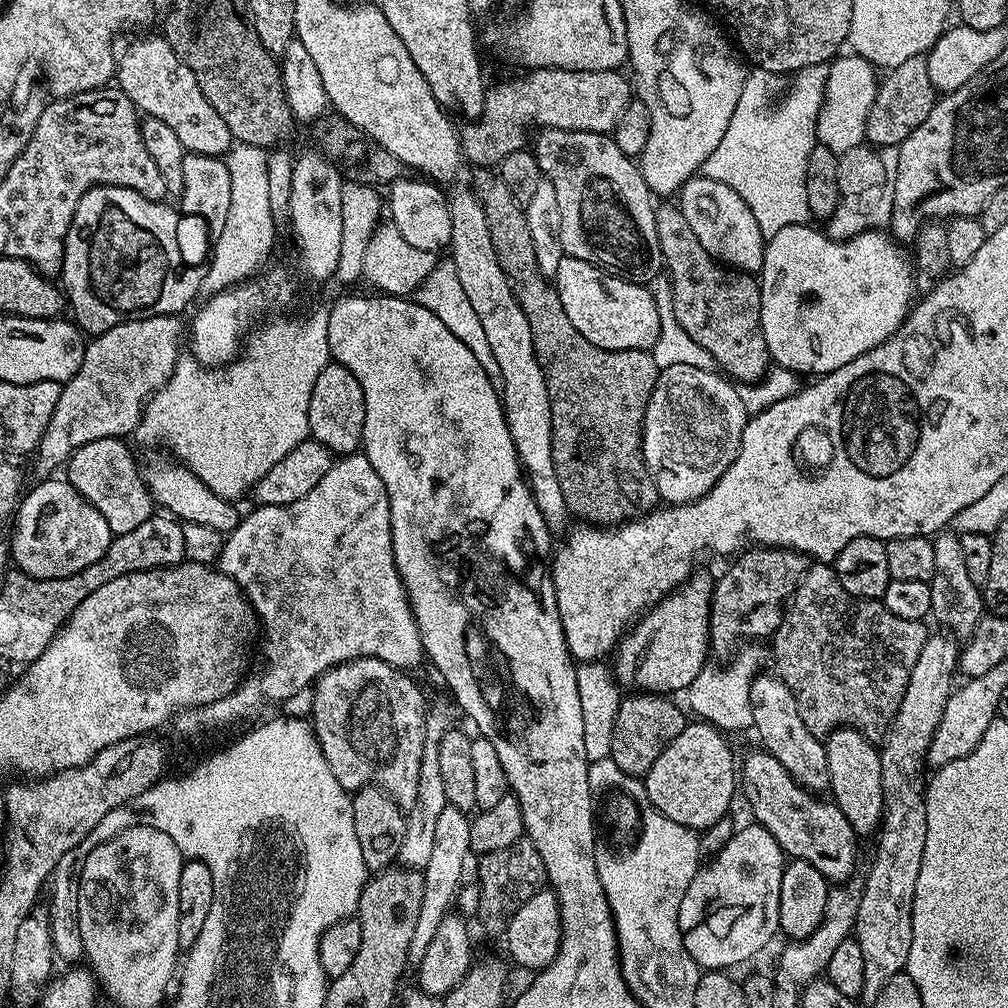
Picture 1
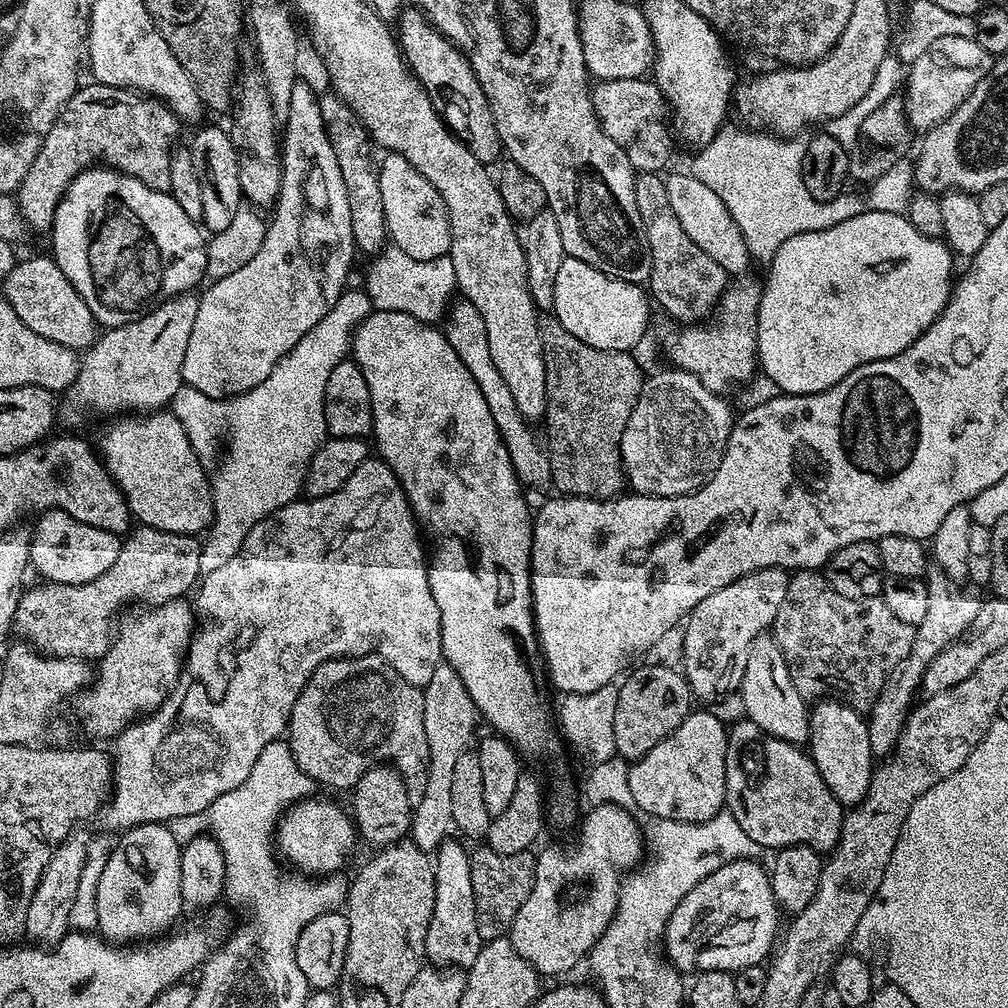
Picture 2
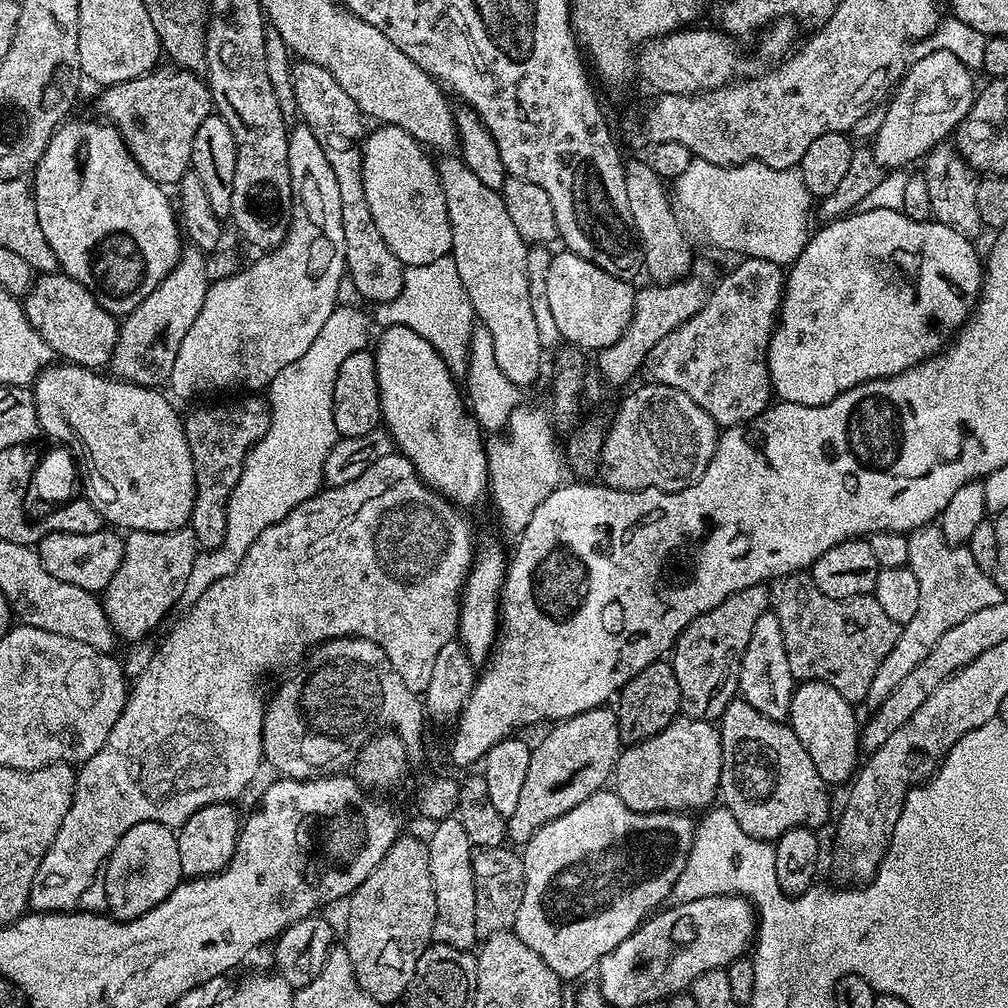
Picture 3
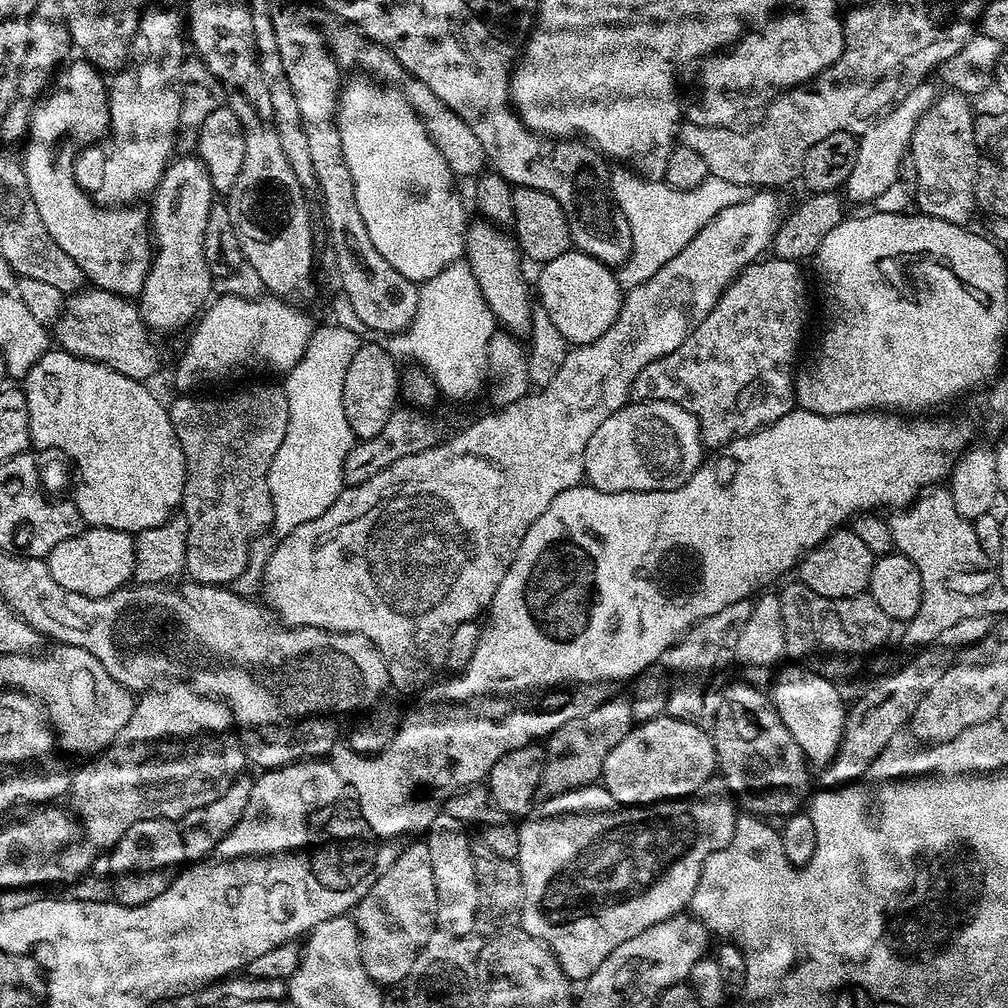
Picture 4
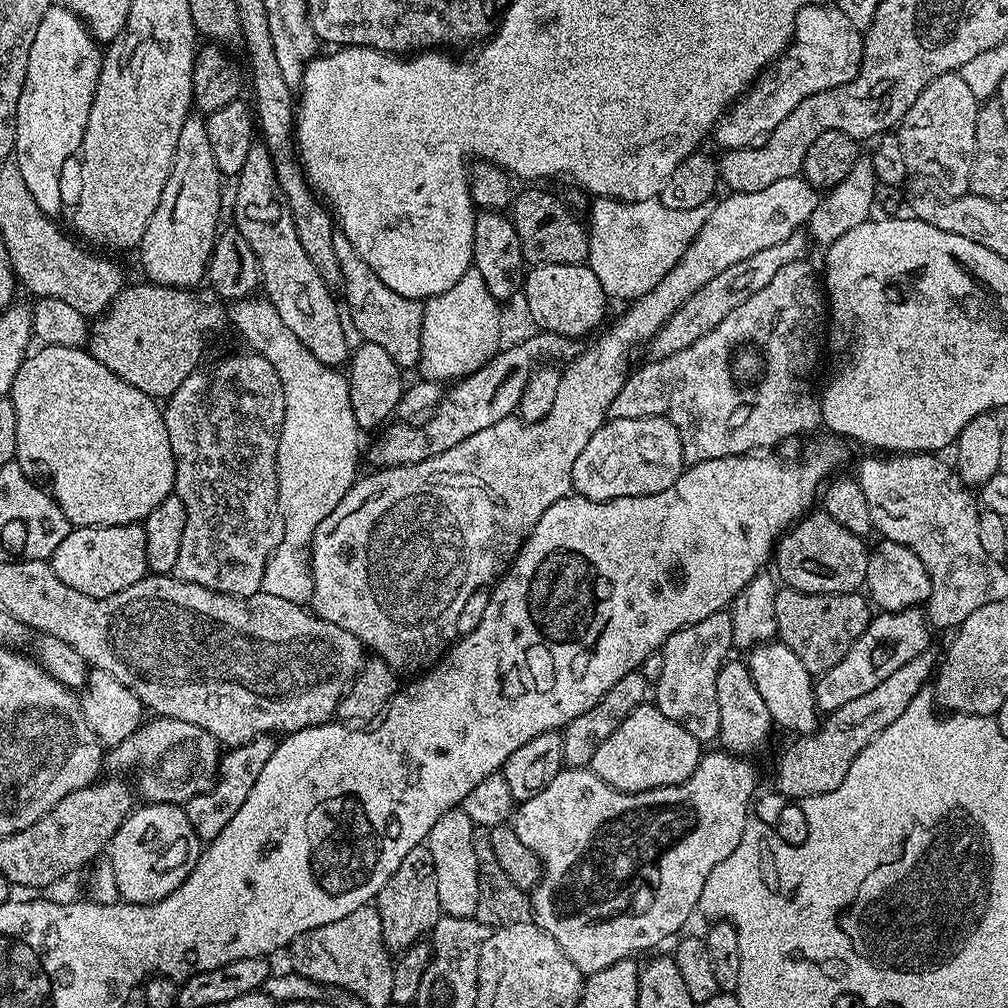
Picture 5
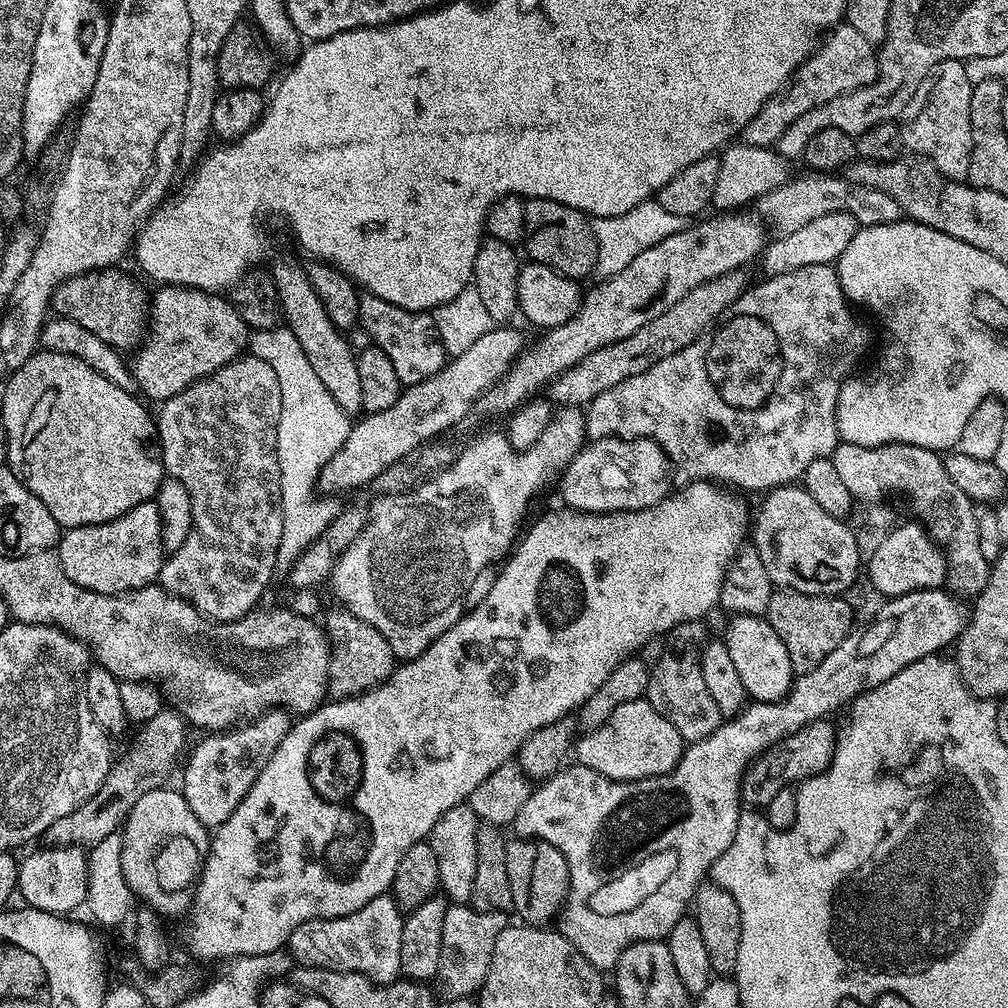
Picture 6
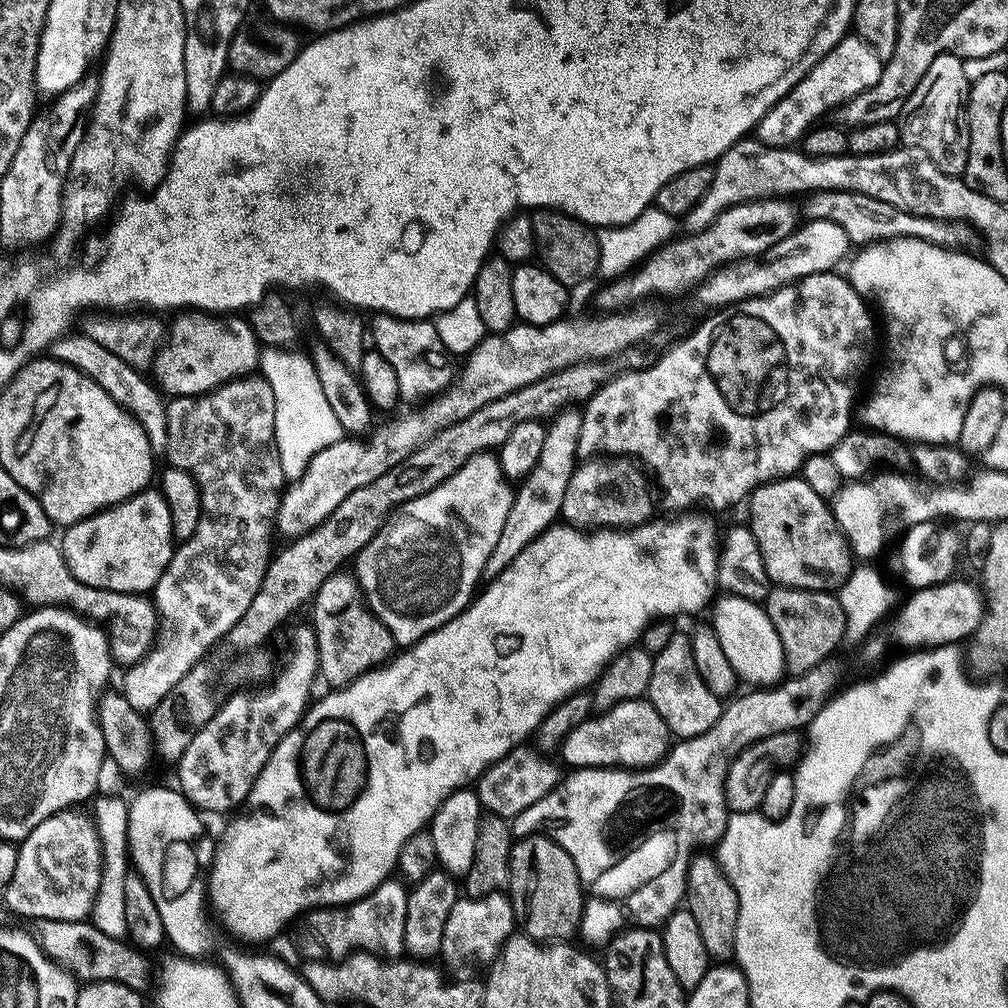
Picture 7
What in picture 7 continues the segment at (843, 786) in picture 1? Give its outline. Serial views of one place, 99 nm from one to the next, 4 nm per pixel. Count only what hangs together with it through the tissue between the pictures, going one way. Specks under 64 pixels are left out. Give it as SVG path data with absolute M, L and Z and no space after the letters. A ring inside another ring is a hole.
M724 594L721 597L720 601L717 599L711 605L710 627L712 633L718 638L718 646L722 646L722 654L726 654L730 666L734 666L737 677L743 683L744 680L748 683L745 685L775 685L785 675L786 669L784 651L770 618L757 601L731 594Z

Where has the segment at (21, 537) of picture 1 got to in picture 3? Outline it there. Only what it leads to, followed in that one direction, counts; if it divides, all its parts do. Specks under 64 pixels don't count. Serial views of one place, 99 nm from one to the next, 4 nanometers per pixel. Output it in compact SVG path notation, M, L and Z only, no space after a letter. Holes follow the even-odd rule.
M101 530L94 534L85 532L51 532L40 539L38 551L42 566L54 574L62 582L70 582L70 586L82 586L87 592L103 593L104 587L118 574L118 566L122 562L124 541L115 531Z

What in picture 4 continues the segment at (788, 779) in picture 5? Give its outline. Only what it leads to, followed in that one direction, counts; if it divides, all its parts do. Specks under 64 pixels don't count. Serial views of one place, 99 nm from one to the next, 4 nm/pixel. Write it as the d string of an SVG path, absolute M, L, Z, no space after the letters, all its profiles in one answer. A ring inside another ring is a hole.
M975 616L974 618L962 618L962 622L957 622L955 626L949 626L935 644L919 649L915 653L913 660L908 660L897 672L892 672L889 676L884 676L881 680L876 680L864 693L860 700L851 701L844 717L844 733L840 748L834 754L834 758L829 764L823 765L820 780L825 789L842 788L850 784L863 781L869 775L872 764L882 754L882 750L888 747L888 743L901 735L909 727L914 710L918 710L918 702L942 678L949 664L953 663L955 650L969 648L971 644L976 644L984 640L990 634L989 617Z

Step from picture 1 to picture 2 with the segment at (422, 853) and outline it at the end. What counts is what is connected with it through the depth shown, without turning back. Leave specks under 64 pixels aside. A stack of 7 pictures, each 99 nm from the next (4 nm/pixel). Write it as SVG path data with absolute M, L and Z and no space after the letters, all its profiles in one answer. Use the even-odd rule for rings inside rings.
M442 662L438 670L434 670L430 682L422 691L422 726L426 726L426 746L430 750L430 758L426 786L419 793L420 800L418 796L412 810L410 839L422 851L432 854L440 847L442 841L449 839L454 828L450 781L454 779L454 765L458 762L461 752L473 743L472 731L476 728L478 713L462 678L458 678L458 670L454 670L447 662Z

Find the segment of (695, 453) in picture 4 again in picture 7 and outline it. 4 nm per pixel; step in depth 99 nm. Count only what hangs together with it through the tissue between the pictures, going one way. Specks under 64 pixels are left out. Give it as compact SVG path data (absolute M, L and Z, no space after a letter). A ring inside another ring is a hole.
M592 458L575 469L566 486L560 510L560 516L571 527L579 530L627 530L649 523L652 508L647 498L626 473L619 472L612 464L615 463L604 458Z

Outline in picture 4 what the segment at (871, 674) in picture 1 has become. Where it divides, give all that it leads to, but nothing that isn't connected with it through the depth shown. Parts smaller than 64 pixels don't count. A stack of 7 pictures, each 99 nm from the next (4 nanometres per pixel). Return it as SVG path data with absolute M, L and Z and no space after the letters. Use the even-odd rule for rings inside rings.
M793 582L779 589L778 595L782 602L787 659L799 662L833 682L840 682L843 676L854 675L863 666L864 659L887 642L894 628L893 620L867 594L850 598L822 598L822 594L814 594L814 590L805 584Z

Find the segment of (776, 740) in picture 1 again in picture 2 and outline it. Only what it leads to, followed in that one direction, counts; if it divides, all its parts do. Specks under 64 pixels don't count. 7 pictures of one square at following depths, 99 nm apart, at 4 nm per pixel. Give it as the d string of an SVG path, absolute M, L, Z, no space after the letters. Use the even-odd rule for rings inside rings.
M771 635L754 638L746 658L746 674L742 674L738 695L744 704L744 716L754 721L763 732L797 746L807 745L810 708L804 705L807 704L806 698L794 686L786 658Z

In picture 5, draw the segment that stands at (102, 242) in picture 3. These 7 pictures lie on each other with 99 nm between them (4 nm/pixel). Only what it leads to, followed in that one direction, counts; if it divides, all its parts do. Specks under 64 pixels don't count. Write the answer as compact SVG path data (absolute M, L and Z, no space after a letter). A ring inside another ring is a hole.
M53 6L46 10L42 22L38 22L38 34L34 34L34 46L30 46L30 62L26 62L26 78L16 111L16 146L14 163L30 190L30 198L38 202L47 216L59 217L64 208L64 192L60 189L60 175L68 155L79 153L84 140L86 122L90 118L90 106L94 102L94 90L100 73L101 45L89 34L82 21L68 8Z

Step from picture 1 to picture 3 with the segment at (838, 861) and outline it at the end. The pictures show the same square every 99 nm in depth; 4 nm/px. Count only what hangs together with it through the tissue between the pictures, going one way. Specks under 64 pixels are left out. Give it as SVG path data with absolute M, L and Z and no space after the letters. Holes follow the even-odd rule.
M737 698L729 702L726 710L718 721L720 730L720 741L722 742L722 774L720 775L719 799L722 801L723 807L730 810L730 814L734 814L734 818L738 821L738 826L742 826L742 830L746 830L746 834L750 834L750 838L758 838L774 842L782 834L786 834L788 828L811 828L820 830L820 827L828 820L832 808L828 805L829 785L825 784L822 774L818 774L818 770L814 767L814 758L810 758L810 754L806 754L806 746L802 746L802 742L798 738L798 734L794 734L791 723L781 722L774 718L766 718L766 714L758 714L758 710L754 710L754 706L747 704L744 699Z

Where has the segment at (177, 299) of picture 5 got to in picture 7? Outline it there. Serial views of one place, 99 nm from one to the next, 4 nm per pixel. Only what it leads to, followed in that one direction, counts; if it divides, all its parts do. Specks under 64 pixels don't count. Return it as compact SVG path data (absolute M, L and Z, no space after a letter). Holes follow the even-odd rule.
M196 312L179 316L182 317L173 322L172 328L170 324L170 339L156 356L154 365L155 383L169 397L200 396L203 392L213 392L216 388L221 388L237 378L253 375L259 369L262 345L247 319L238 321L235 328L234 325L224 321L227 319L215 318L210 314Z

